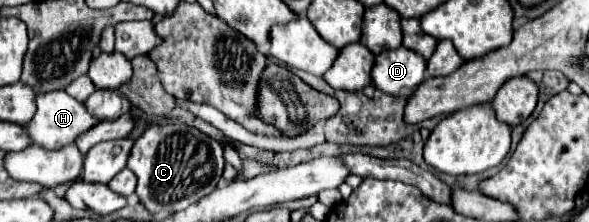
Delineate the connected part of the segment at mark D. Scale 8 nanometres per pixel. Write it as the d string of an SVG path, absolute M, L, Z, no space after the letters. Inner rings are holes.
M406 47L384 49L376 55L372 83L388 95L410 95L424 81L424 71L426 59L418 53Z

